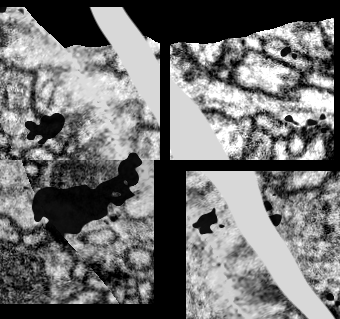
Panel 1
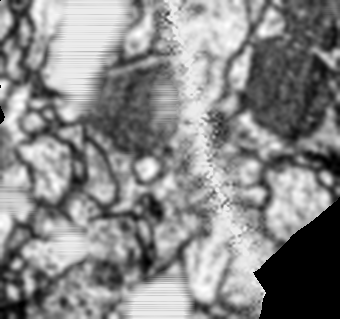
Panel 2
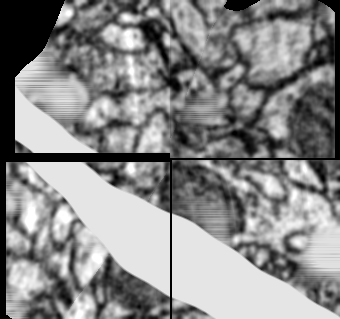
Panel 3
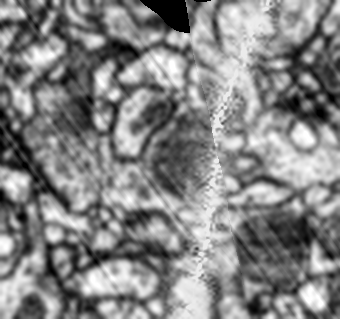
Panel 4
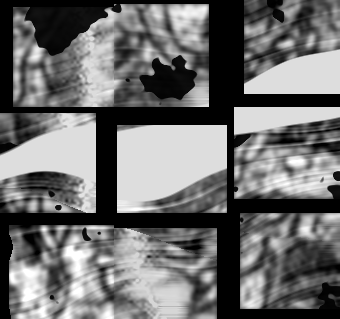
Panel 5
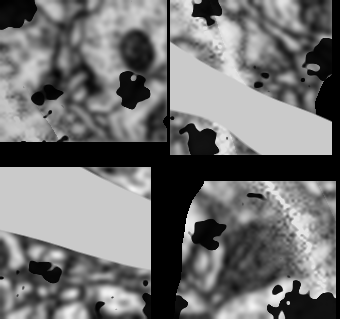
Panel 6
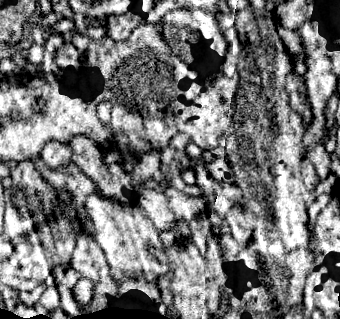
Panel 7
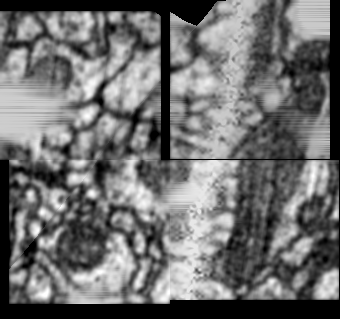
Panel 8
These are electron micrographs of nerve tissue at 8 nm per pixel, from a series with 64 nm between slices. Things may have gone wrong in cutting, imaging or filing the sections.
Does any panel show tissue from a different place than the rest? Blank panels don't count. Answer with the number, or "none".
6

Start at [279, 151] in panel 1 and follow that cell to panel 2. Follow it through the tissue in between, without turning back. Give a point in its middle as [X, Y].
[48, 258]

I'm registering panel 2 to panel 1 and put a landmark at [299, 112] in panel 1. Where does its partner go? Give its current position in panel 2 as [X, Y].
[1, 244]

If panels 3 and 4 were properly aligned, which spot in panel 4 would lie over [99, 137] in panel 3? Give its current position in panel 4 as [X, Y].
[75, 105]

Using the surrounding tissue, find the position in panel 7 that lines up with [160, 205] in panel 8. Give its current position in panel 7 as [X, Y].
[148, 49]

